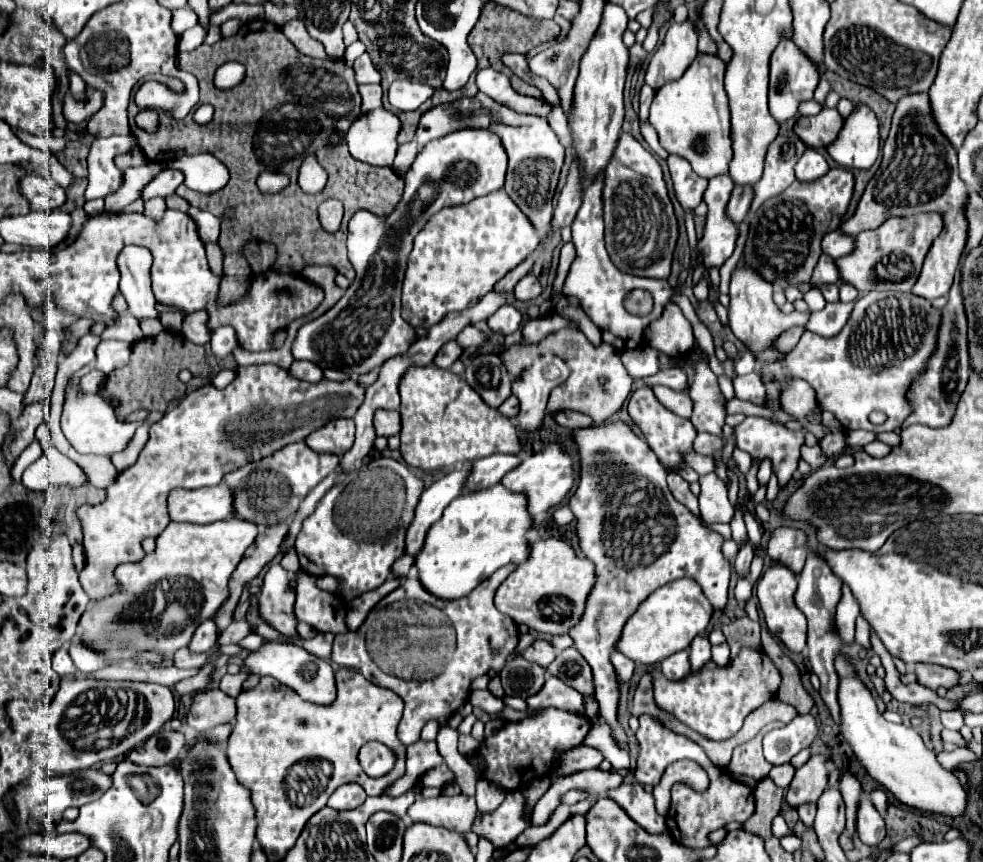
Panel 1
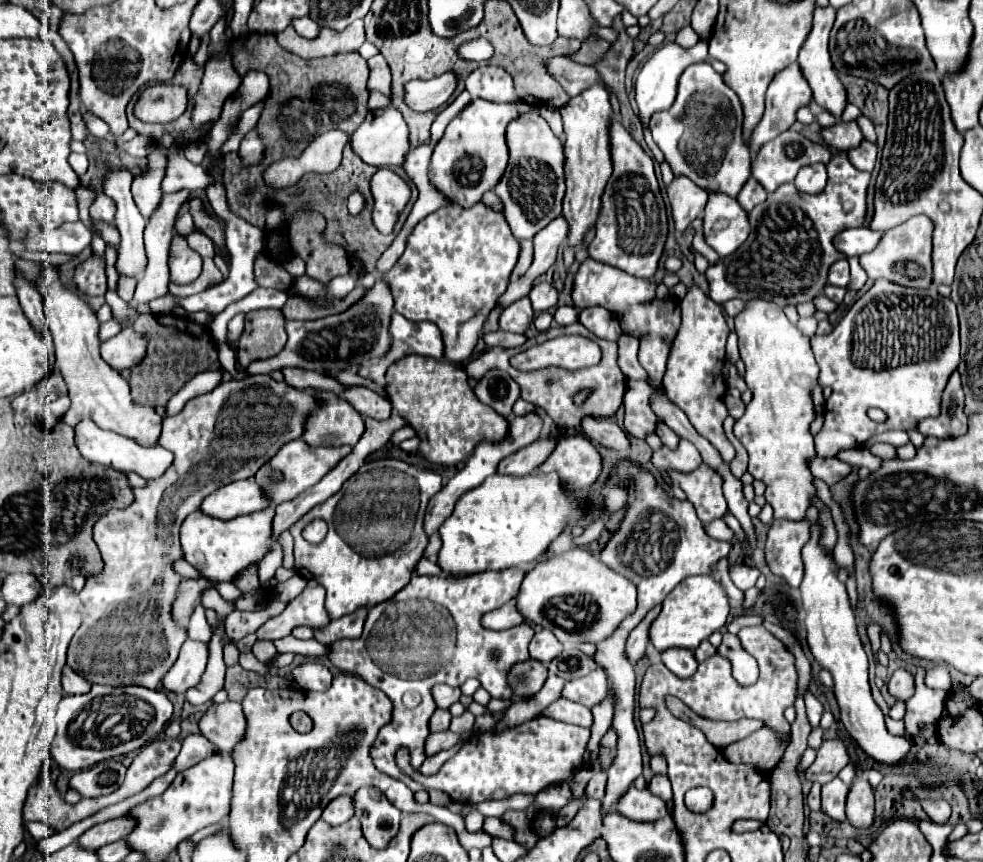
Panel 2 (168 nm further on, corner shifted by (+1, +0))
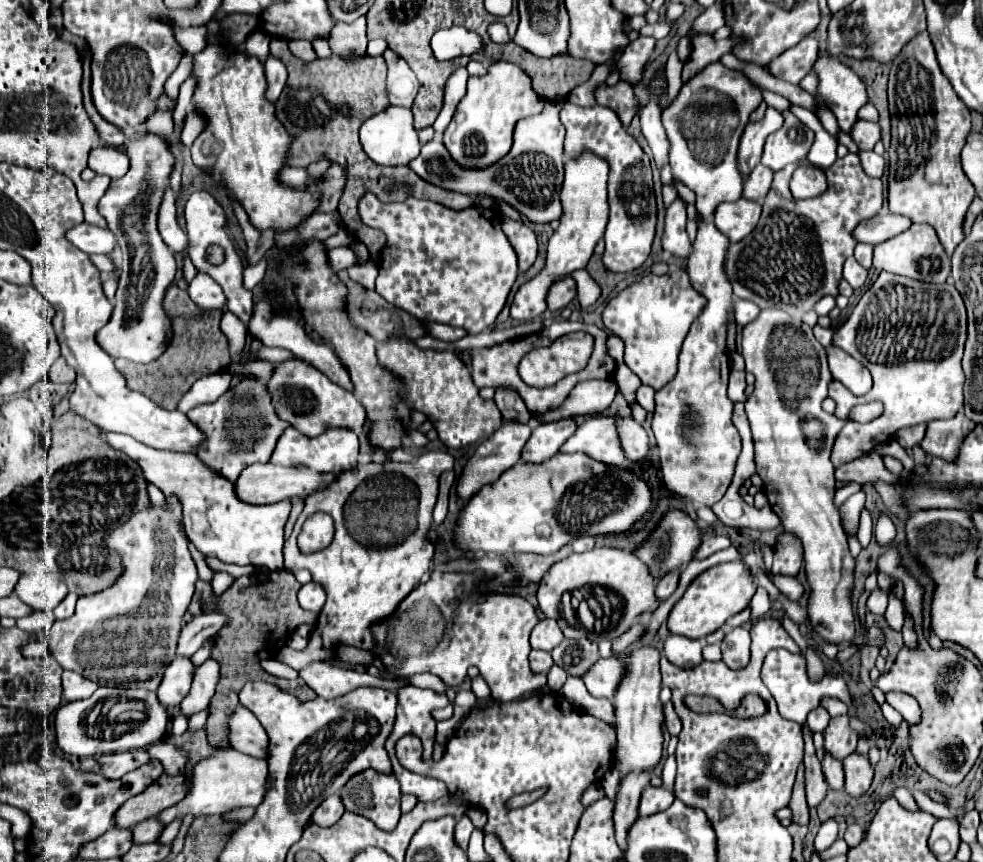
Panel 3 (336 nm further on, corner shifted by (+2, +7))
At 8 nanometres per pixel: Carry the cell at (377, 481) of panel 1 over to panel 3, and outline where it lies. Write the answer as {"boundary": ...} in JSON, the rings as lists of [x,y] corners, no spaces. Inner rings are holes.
{"boundary":[[[440,450],[422,454],[414,464],[384,462],[356,466],[350,472],[342,472],[330,488],[306,500],[306,508],[296,520],[292,536],[284,542],[284,568],[290,572],[300,568],[310,570],[312,580],[326,590],[326,604],[316,620],[308,646],[304,650],[284,646],[276,660],[300,670],[312,662],[338,662],[334,652],[338,644],[374,650],[370,626],[392,616],[394,608],[430,572],[434,546],[426,536],[432,526],[438,478],[452,468],[454,456]],[[314,512],[332,512],[336,536],[326,550],[302,554],[298,552],[296,536]]]}

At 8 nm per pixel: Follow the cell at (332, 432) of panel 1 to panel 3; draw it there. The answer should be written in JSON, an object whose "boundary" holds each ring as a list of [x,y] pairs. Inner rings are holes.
{"boundary":[[[290,358],[276,364],[270,380],[266,382],[266,388],[274,400],[278,418],[286,420],[306,436],[320,436],[326,428],[332,426],[360,432],[366,422],[366,410],[362,408],[358,398],[350,390],[334,384],[326,374],[322,374],[312,364],[306,364],[304,360]]]}

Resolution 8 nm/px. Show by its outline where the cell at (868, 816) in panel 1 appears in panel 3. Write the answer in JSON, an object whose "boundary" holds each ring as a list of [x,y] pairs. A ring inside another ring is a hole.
{"boundary":[[[852,752],[842,762],[844,762],[844,772],[846,772],[846,792],[854,798],[866,794],[872,782],[872,774],[874,774],[874,768],[868,756]]]}

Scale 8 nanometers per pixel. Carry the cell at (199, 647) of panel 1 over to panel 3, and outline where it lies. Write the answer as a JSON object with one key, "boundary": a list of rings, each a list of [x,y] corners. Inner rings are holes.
{"boundary":[[[174,658],[172,664],[166,668],[166,674],[162,678],[162,684],[156,692],[158,700],[164,708],[178,706],[182,698],[188,694],[192,684],[192,662],[190,658]]]}

